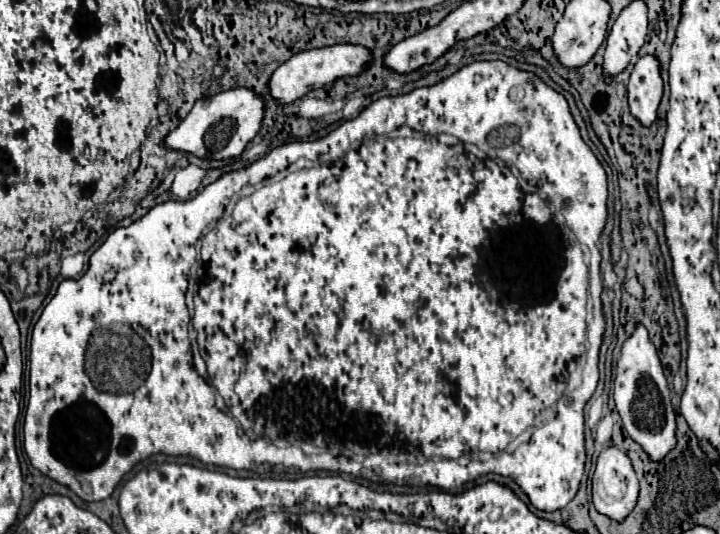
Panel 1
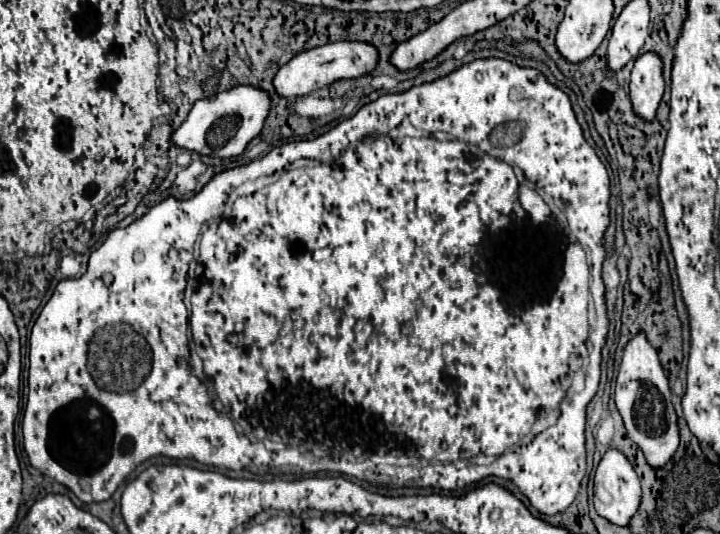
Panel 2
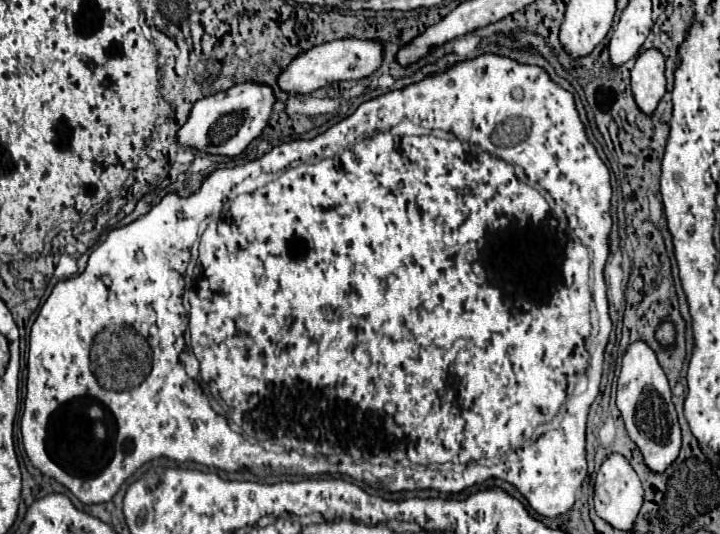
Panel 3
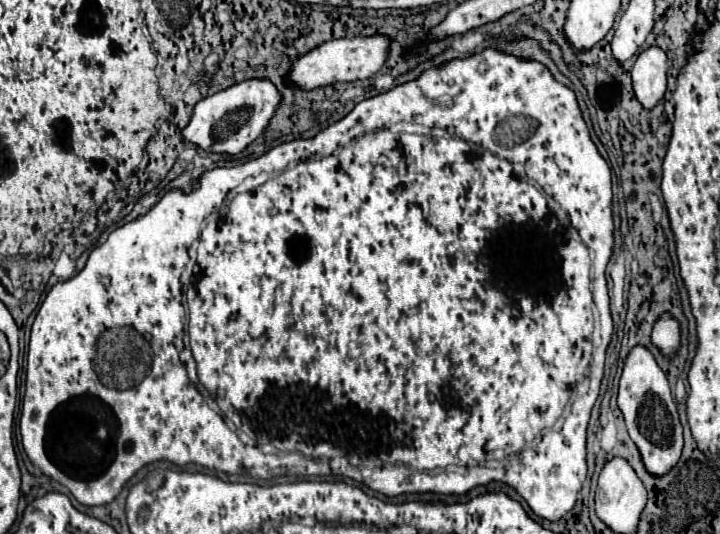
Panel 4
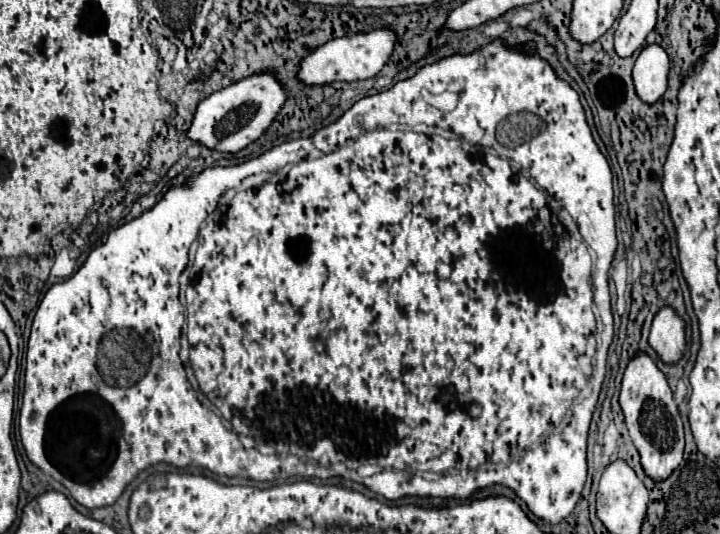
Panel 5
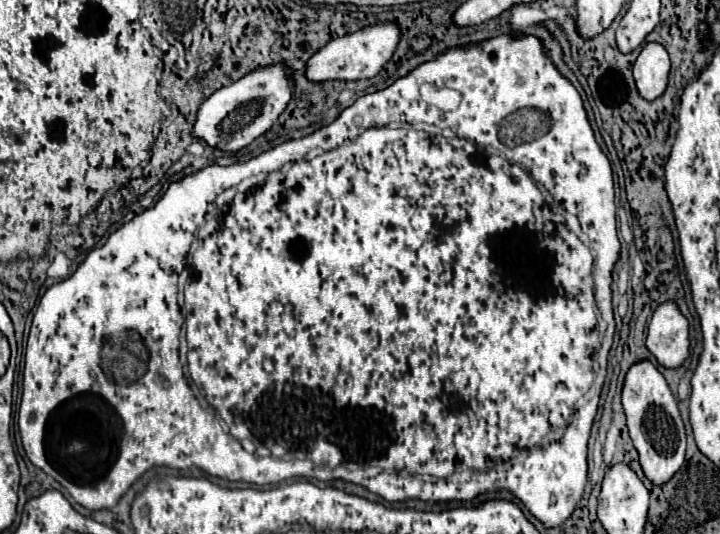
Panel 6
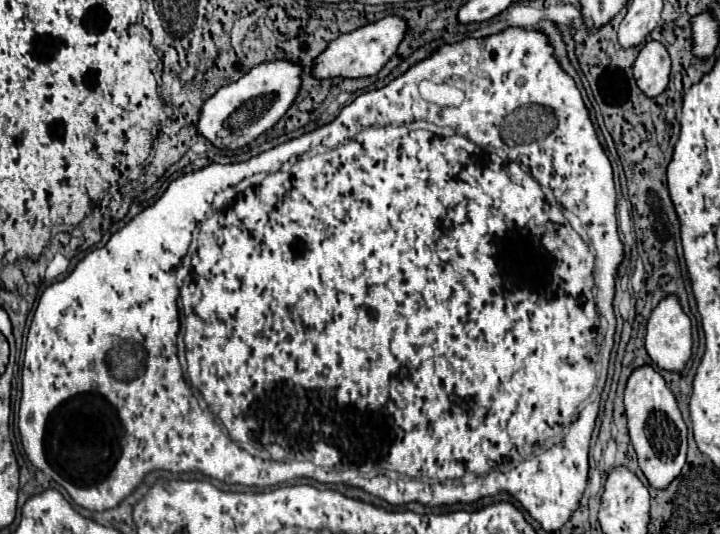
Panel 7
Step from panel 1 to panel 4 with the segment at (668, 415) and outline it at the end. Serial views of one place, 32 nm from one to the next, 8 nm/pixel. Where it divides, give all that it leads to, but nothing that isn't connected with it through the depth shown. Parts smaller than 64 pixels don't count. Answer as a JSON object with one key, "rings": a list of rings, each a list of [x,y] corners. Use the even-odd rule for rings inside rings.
{"rings":[[[636,344],[624,360],[624,370],[618,386],[618,408],[624,414],[628,434],[638,446],[642,454],[642,462],[648,468],[648,472],[656,476],[662,476],[664,472],[668,472],[668,468],[672,468],[672,464],[680,460],[680,452],[684,444],[682,426],[678,420],[676,404],[670,394],[668,378],[658,366],[652,352],[642,344]]]}

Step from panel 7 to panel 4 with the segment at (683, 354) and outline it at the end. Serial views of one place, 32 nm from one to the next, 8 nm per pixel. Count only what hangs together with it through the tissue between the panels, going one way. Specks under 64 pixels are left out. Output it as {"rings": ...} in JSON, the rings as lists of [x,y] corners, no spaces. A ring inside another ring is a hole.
{"rings":[[[664,314],[658,318],[652,332],[652,342],[660,348],[664,356],[676,354],[680,346],[680,328],[678,328],[678,322],[670,314]]]}

